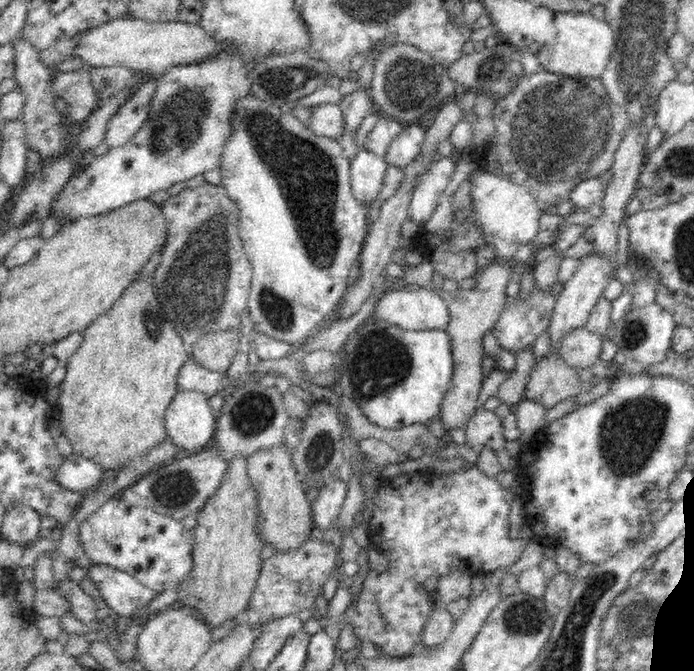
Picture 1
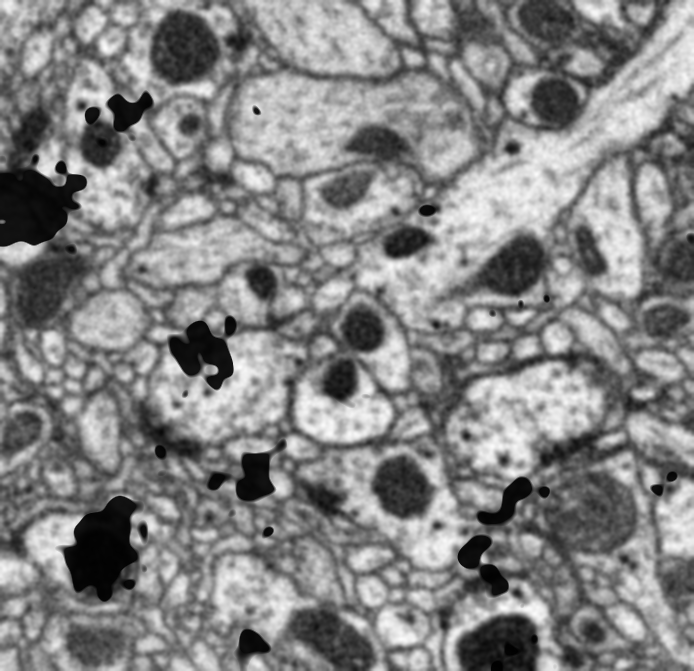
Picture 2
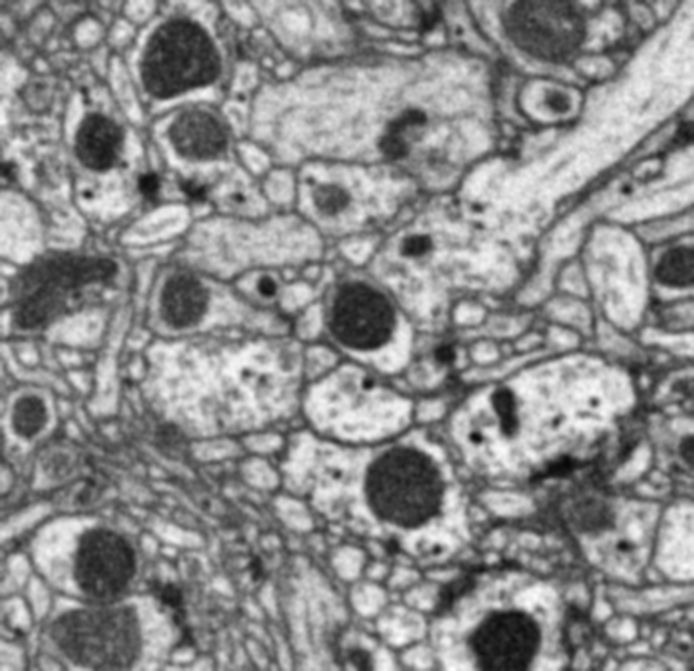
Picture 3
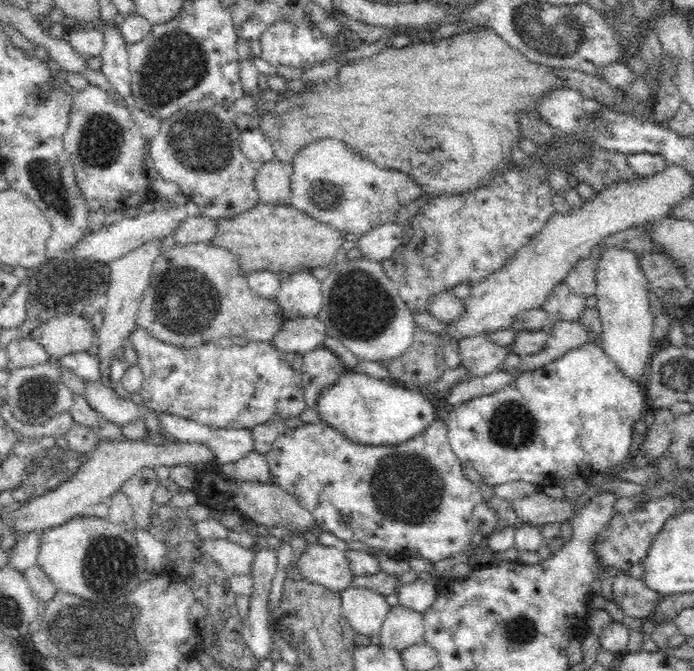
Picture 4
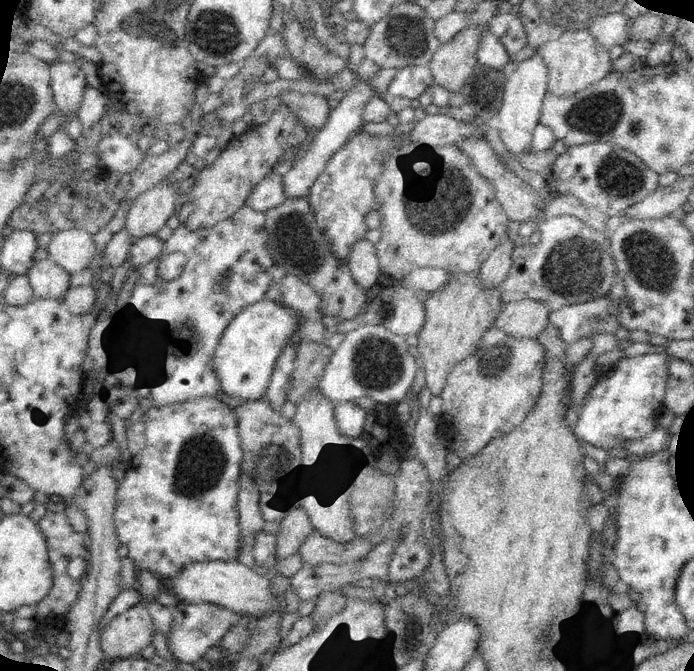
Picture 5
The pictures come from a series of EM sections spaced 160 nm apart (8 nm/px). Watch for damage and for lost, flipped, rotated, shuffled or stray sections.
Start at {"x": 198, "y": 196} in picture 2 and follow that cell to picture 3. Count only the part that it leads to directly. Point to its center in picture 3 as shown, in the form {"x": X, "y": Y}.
{"x": 164, "y": 222}

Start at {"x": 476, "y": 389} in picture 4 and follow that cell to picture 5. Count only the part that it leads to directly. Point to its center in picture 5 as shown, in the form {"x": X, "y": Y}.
{"x": 252, "y": 523}

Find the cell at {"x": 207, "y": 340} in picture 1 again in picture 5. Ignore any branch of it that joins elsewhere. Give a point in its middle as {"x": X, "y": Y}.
{"x": 526, "y": 319}

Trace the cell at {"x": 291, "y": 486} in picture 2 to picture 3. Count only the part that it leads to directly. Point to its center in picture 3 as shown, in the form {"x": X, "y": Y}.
{"x": 255, "y": 471}

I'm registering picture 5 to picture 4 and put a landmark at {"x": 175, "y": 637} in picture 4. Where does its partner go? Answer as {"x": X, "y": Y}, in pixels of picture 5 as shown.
{"x": 128, "y": 66}

